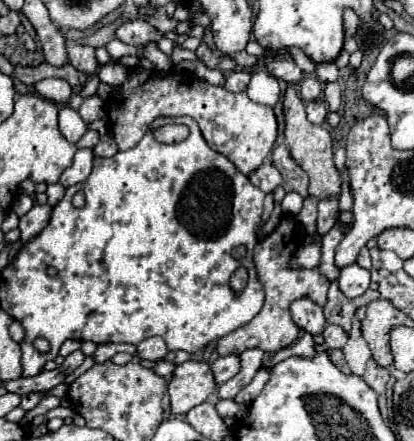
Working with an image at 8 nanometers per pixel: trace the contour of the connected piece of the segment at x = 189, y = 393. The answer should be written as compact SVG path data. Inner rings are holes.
M183 362L173 370L173 378L167 384L171 398L171 414L187 414L193 406L209 400L217 384L213 380L211 366L207 362Z

